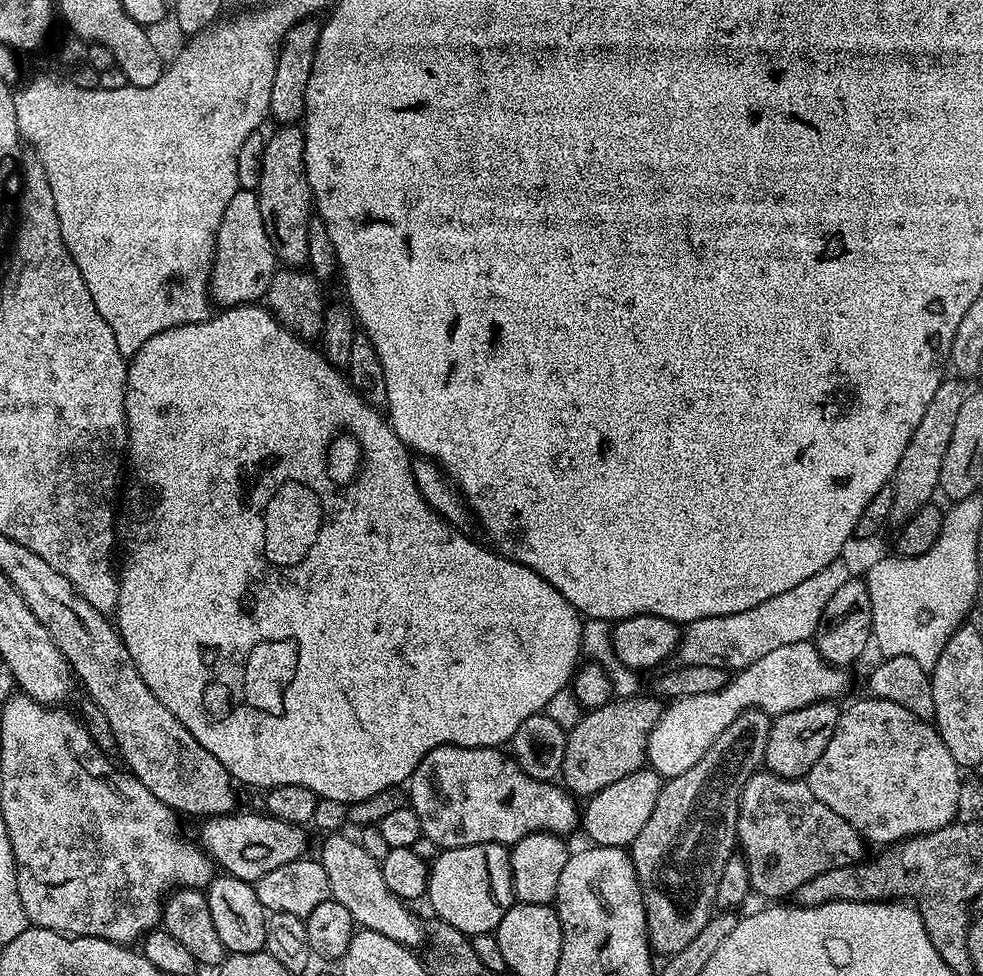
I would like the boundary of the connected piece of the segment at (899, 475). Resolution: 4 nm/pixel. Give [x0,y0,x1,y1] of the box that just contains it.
[890,378,966,525]

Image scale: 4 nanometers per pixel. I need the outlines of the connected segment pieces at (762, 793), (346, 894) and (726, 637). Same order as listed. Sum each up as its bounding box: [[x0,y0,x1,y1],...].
[[736,770,866,902],[318,834,426,950],[678,559,850,670]]

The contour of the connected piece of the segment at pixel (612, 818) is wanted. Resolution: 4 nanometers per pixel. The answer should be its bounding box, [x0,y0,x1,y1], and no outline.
[582,770,662,849]

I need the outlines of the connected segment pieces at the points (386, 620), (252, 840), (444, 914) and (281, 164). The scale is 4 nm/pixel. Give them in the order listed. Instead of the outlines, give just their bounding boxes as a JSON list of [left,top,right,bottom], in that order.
[[116,303,584,806],[198,810,308,882],[426,844,514,936],[256,124,314,266]]

